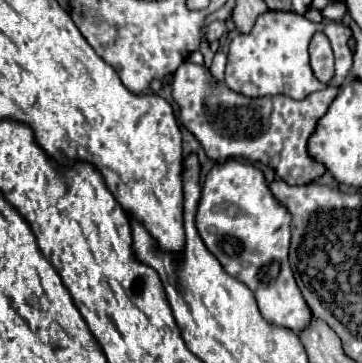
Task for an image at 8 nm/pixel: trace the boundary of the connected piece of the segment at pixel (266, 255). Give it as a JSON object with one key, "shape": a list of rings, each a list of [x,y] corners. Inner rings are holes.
{"shape":[[[243,161],[215,163],[207,173],[197,207],[195,225],[205,247],[223,265],[225,273],[243,281],[255,295],[267,323],[301,333],[311,311],[295,283],[287,261],[291,241],[291,215],[275,201],[261,169]]]}

